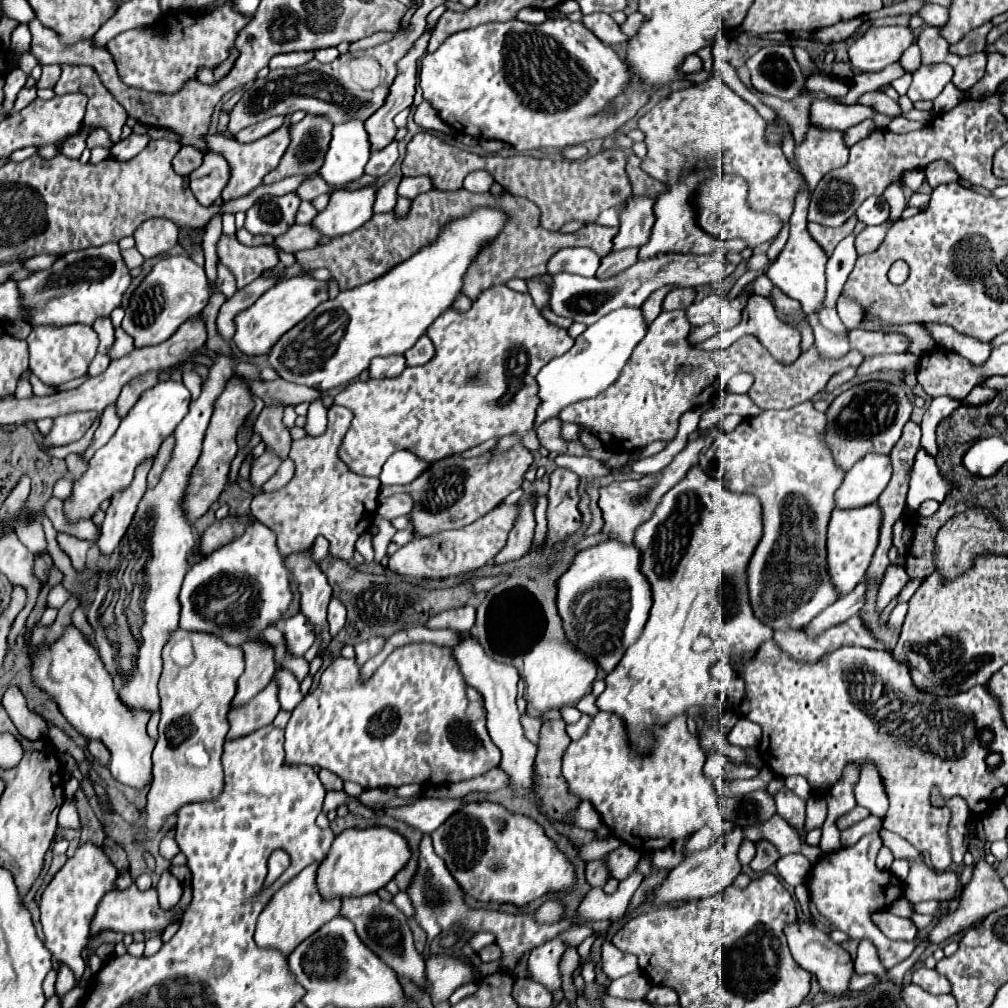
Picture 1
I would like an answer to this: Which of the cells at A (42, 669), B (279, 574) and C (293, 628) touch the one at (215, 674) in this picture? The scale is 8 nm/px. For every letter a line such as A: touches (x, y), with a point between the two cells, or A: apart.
A: touches (151, 761)
B: touches (211, 634)
C: apart

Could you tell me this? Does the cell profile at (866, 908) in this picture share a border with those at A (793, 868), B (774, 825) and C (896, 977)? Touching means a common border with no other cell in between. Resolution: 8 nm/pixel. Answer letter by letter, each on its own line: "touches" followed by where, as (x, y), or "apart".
A: touches (807, 874)
B: touches (817, 859)
C: touches (904, 959)

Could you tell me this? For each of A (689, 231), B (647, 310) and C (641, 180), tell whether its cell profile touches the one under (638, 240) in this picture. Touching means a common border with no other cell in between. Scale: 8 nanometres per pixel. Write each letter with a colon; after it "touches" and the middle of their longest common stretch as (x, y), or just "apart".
A: touches (652, 226)
B: apart
C: touches (644, 195)

